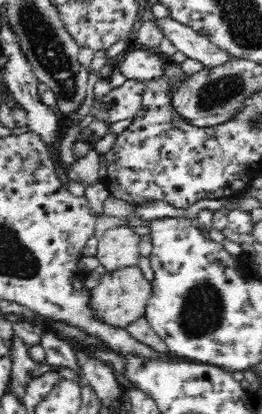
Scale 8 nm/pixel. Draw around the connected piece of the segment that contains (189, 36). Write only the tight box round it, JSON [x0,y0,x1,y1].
[158,16,237,68]

